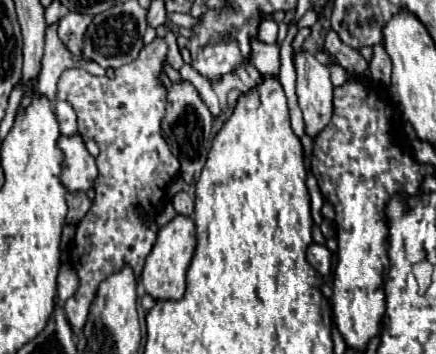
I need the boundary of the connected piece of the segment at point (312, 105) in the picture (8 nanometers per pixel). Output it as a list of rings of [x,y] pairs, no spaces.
[[[305,50],[293,54],[293,64],[297,72],[297,96],[305,120],[305,134],[315,140],[333,114],[333,84],[329,80],[329,68]]]

